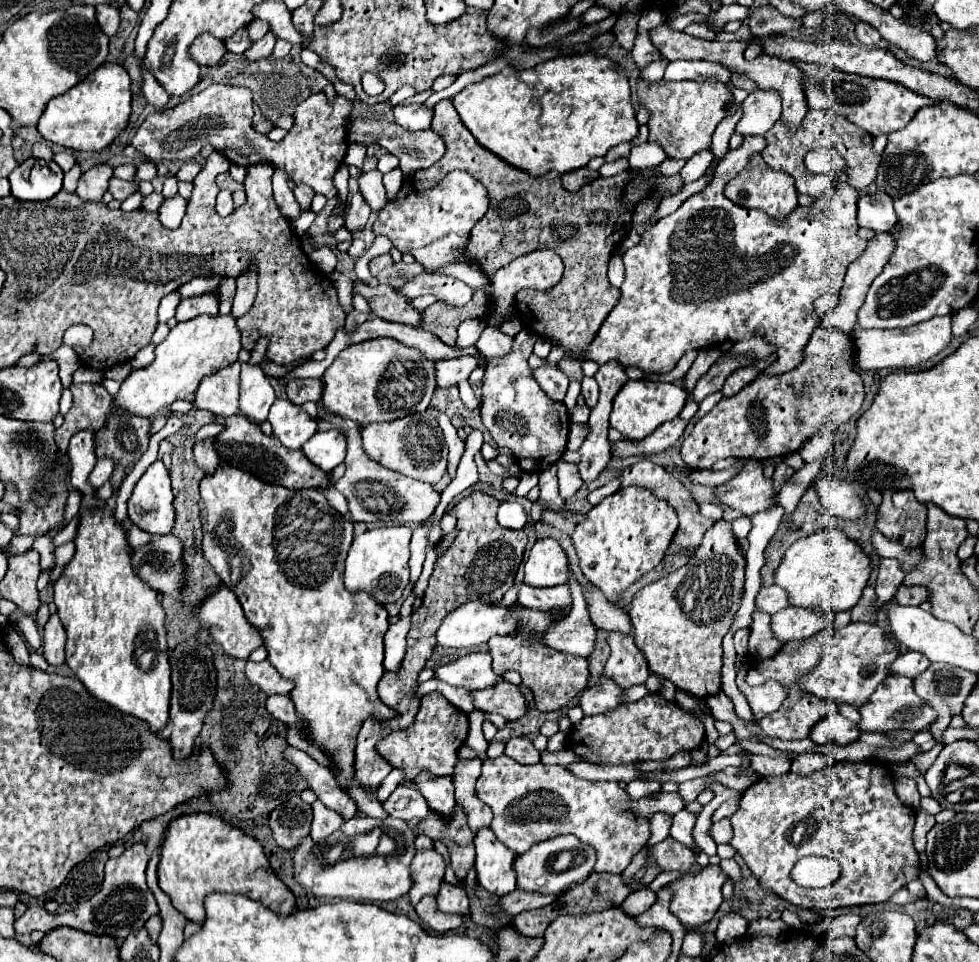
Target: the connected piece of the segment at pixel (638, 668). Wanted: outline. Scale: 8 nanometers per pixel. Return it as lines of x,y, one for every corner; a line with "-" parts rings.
609,633
611,657
605,665
605,675
609,675
617,685
629,689
633,685
645,685
649,677
649,667
645,655
635,647
631,635

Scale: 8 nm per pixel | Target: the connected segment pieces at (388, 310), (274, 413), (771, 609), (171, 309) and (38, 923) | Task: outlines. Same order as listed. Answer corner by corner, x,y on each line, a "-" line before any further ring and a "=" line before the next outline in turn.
359,283
355,287
369,303
371,311
385,319
385,321
393,321
393,323
403,323
403,325
411,325
411,327
419,327
421,325
421,311
417,311
411,301
407,297
403,297
395,287
391,285
375,285
369,287
365,283
=
277,399
277,401
273,403
273,407
271,407
271,411
269,411
269,423
273,425
273,435
275,435
275,437
281,441
281,445
287,447
287,449
301,449
303,443
305,443
311,435
317,433
317,419
309,417
303,407
293,405
293,403
289,403
289,401
279,401
279,399
=
771,585
771,587
761,587
755,605
761,607
765,613
777,613
785,607
789,607
789,595
779,587
779,585
=
173,291
159,303
159,321
161,323
167,323
171,317
175,317
175,309
177,309
179,301
181,301
179,291
=
139,843
139,845
127,847
121,857
109,857
109,861
105,865
105,883
103,883
101,891
97,895
93,895
87,903
79,903
73,911
61,913
61,915
47,913
39,905
31,905
25,911
25,915
15,921
15,933
19,933
19,935
29,935
33,931
49,933
51,929
67,925
67,927
87,931
87,933
111,935
113,939
117,939
121,943
125,939
125,935
129,935
129,931
143,927
151,915
159,913
153,893
149,891
149,887
145,883
147,863
149,863
149,855
145,851
145,845

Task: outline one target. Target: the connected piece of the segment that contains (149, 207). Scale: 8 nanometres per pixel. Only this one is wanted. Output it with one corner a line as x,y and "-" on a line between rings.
151,193
151,195
143,197
139,209
143,209
143,211
157,211
159,205
161,205
161,201
163,201
163,195
159,195
159,193

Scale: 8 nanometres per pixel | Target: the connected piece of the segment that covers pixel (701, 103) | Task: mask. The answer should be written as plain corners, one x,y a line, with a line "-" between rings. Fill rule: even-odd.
663,79
651,87
643,81
637,83
639,101
651,111
649,125
649,141
659,143
667,157
671,159
691,159
695,153
707,149
711,145
711,135
721,119
737,111
737,103
733,93
725,83
715,79
705,81
673,81
665,83

